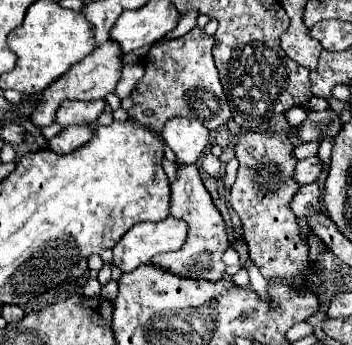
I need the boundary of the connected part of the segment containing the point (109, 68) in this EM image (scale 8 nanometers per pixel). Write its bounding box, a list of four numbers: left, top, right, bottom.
[29,42,123,128]

